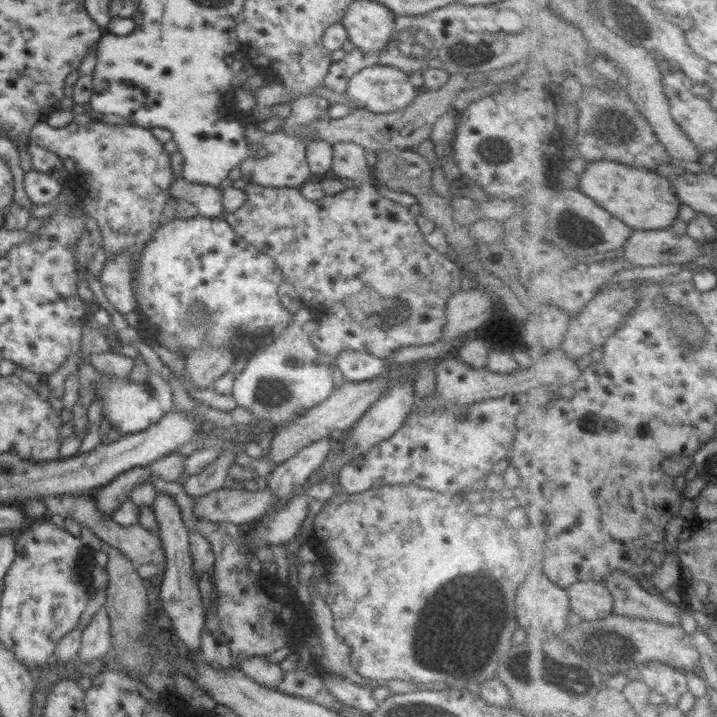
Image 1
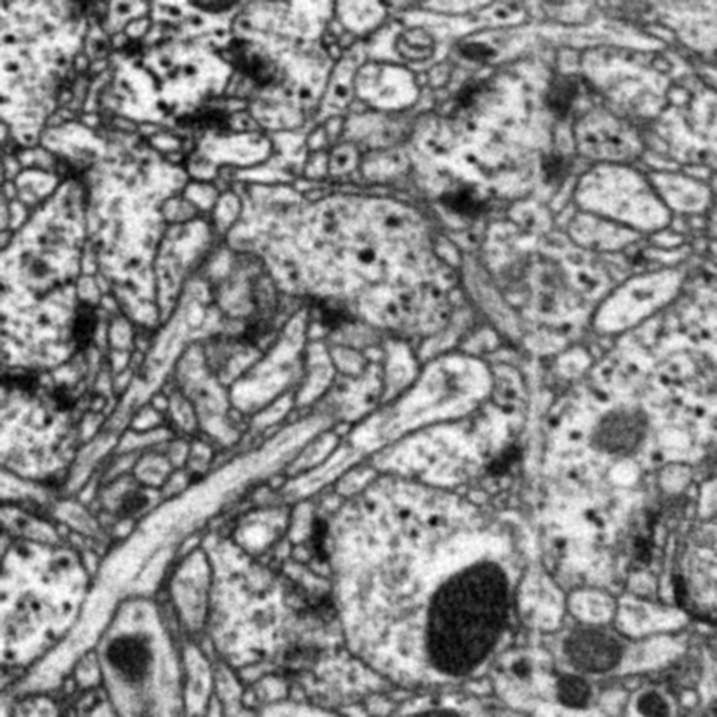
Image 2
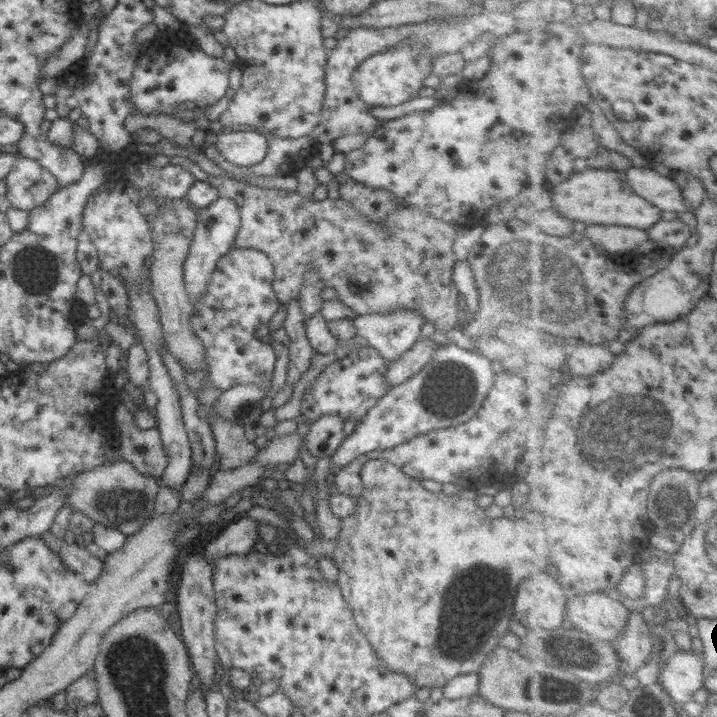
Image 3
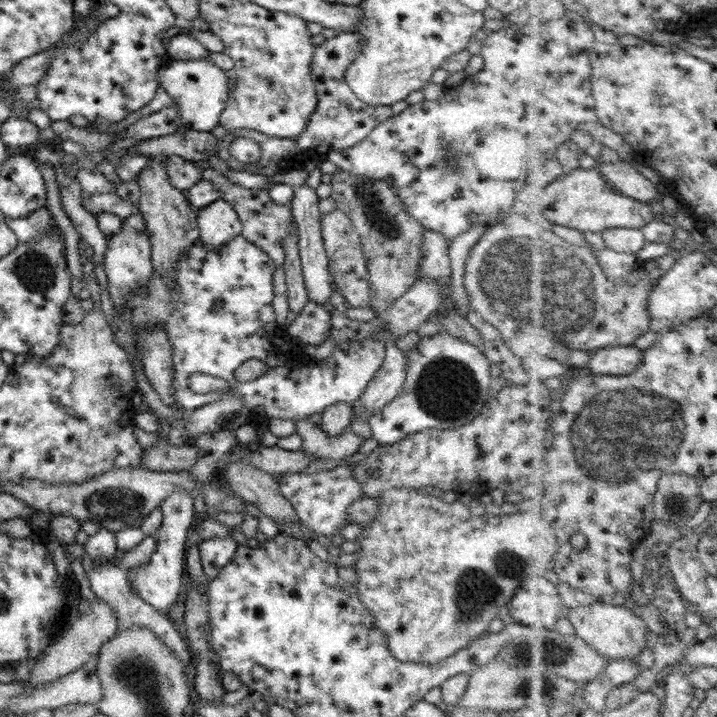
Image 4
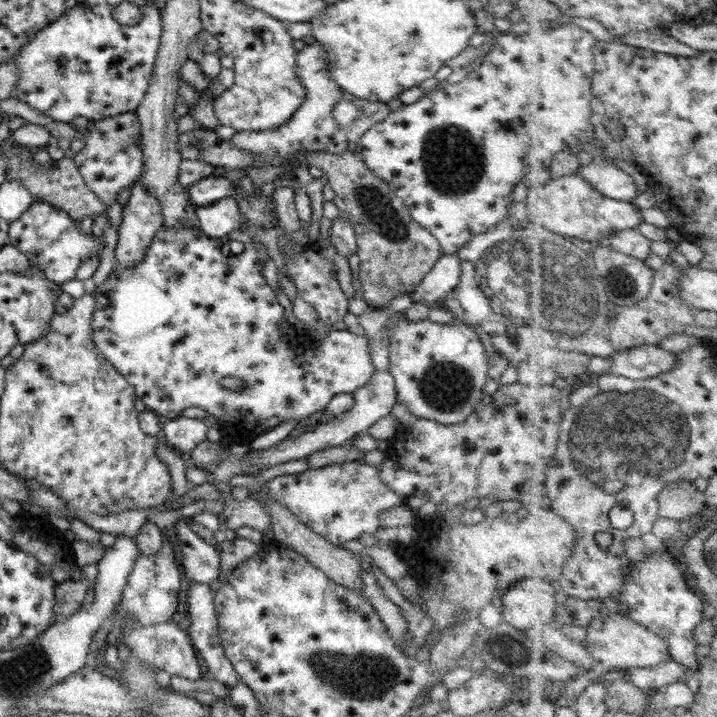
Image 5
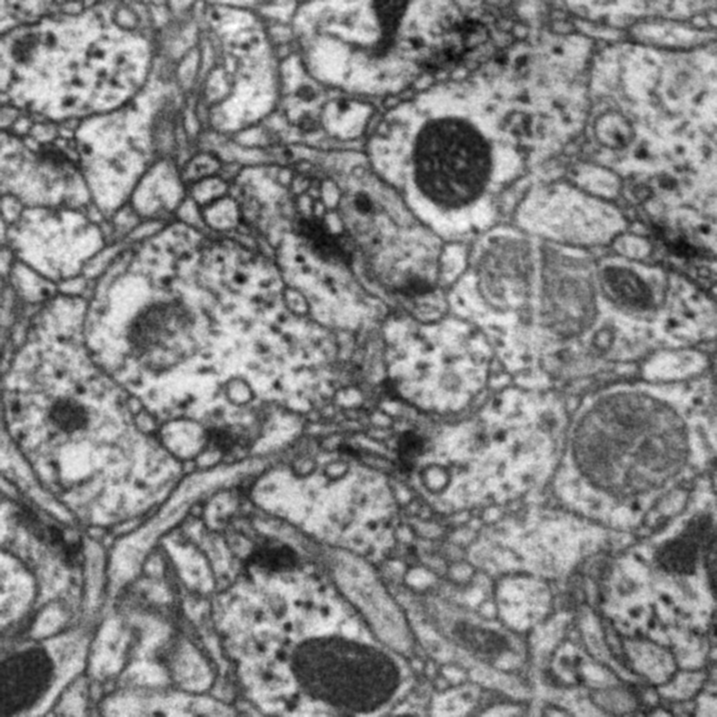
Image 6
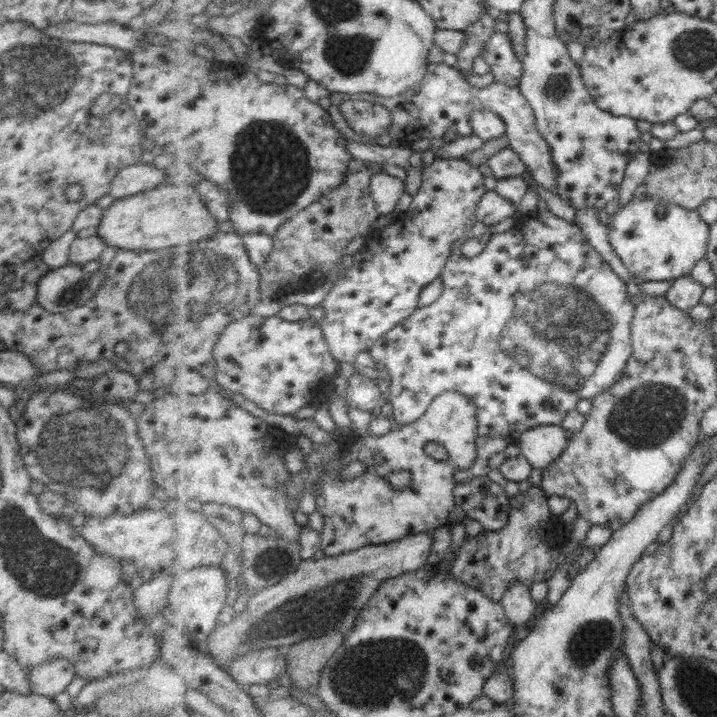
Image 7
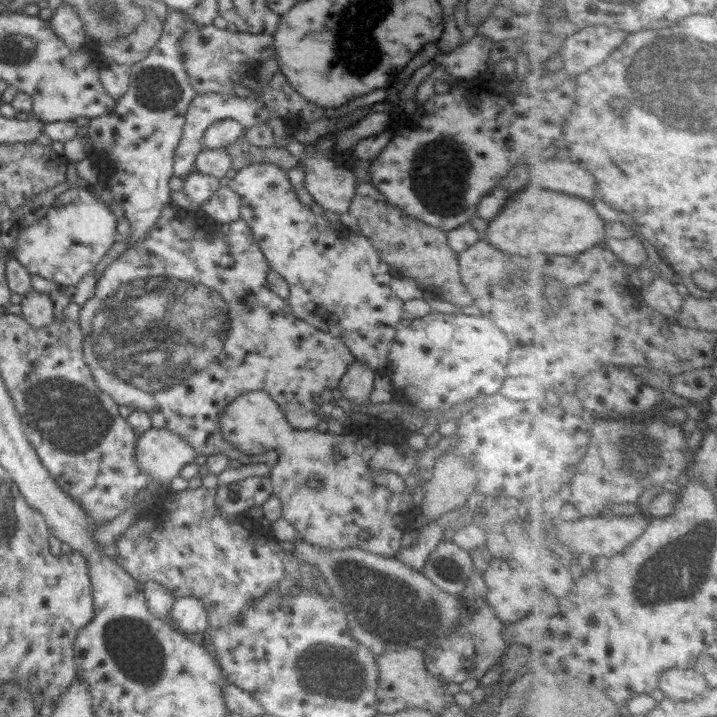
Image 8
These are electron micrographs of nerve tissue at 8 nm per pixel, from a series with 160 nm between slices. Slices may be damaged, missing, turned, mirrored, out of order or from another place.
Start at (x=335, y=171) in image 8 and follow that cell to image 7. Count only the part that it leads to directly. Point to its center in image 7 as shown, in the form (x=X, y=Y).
(x=385, y=190)

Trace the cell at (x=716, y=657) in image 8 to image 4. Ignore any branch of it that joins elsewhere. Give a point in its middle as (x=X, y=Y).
(x=645, y=711)

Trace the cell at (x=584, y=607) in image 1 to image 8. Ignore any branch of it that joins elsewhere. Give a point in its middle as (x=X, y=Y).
(x=681, y=685)

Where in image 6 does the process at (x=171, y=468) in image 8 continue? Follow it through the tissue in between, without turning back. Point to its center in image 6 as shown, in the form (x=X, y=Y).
(x=185, y=440)

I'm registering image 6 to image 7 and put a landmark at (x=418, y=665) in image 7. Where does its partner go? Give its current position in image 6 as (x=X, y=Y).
(x=298, y=665)

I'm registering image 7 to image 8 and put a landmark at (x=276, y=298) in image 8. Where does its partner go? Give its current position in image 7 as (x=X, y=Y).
(x=440, y=298)

